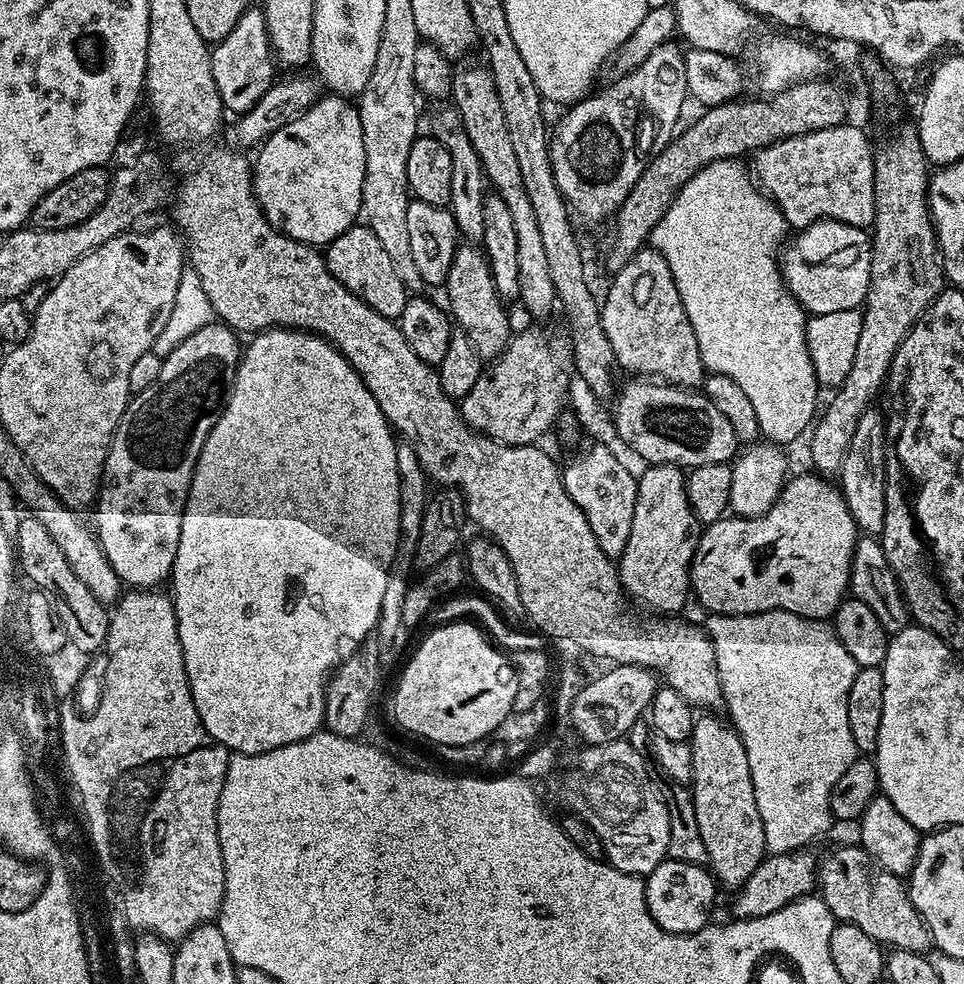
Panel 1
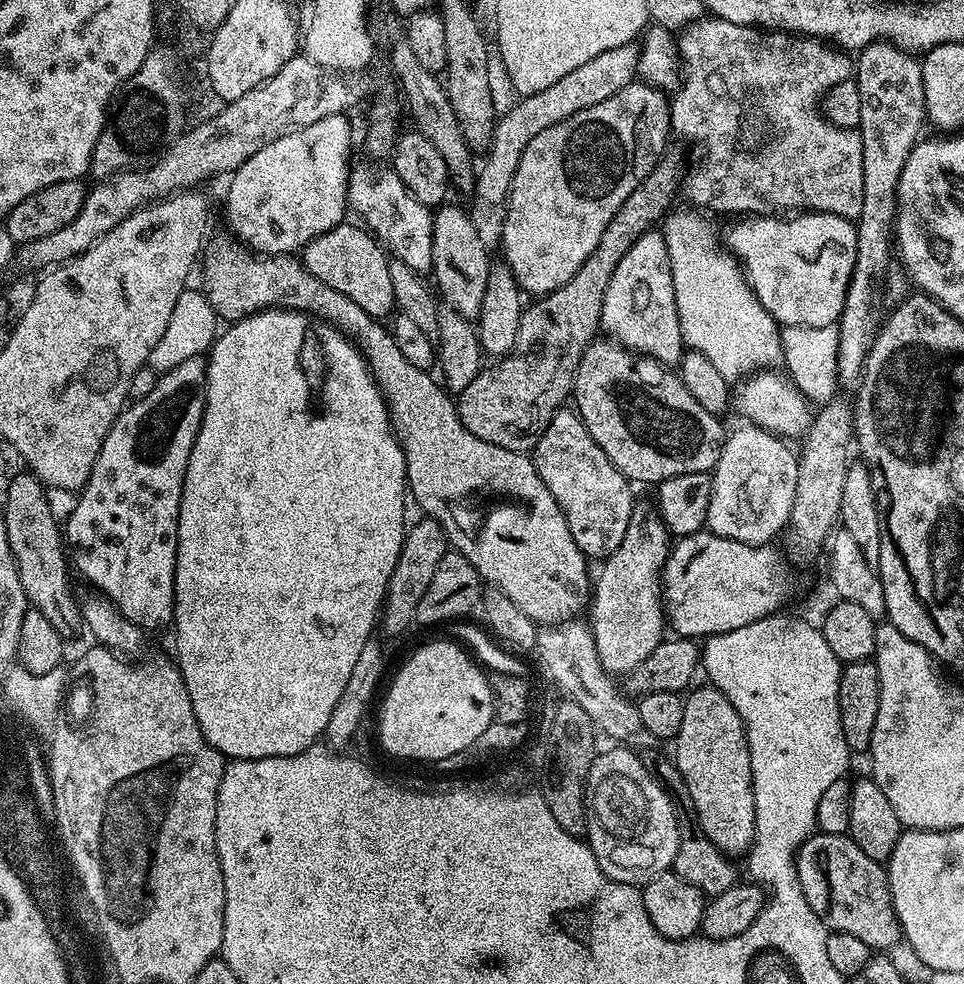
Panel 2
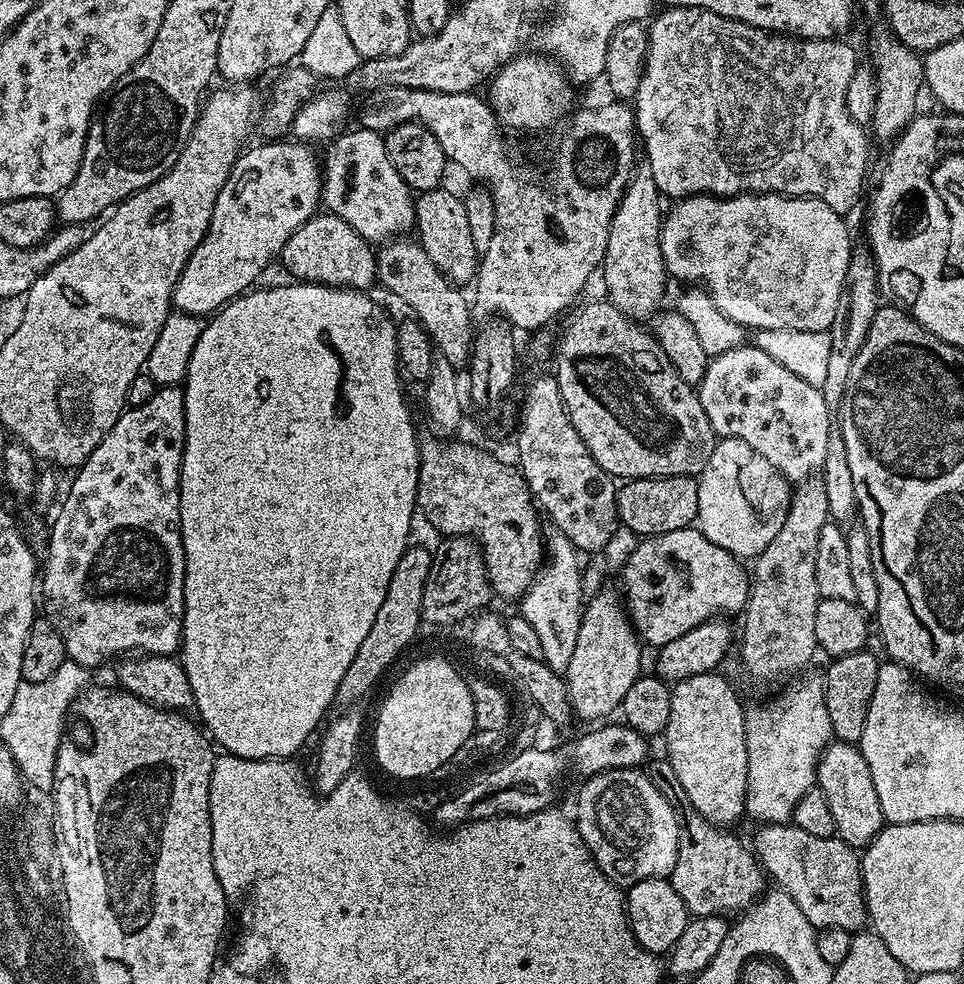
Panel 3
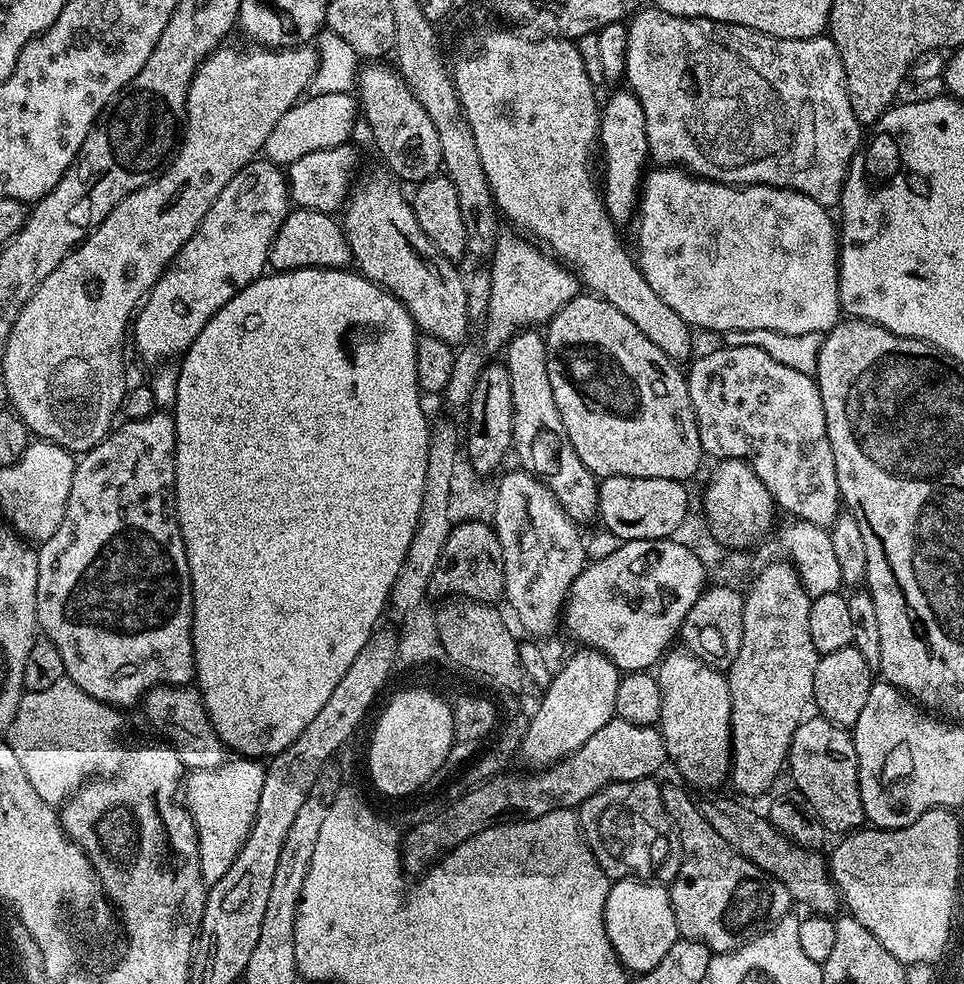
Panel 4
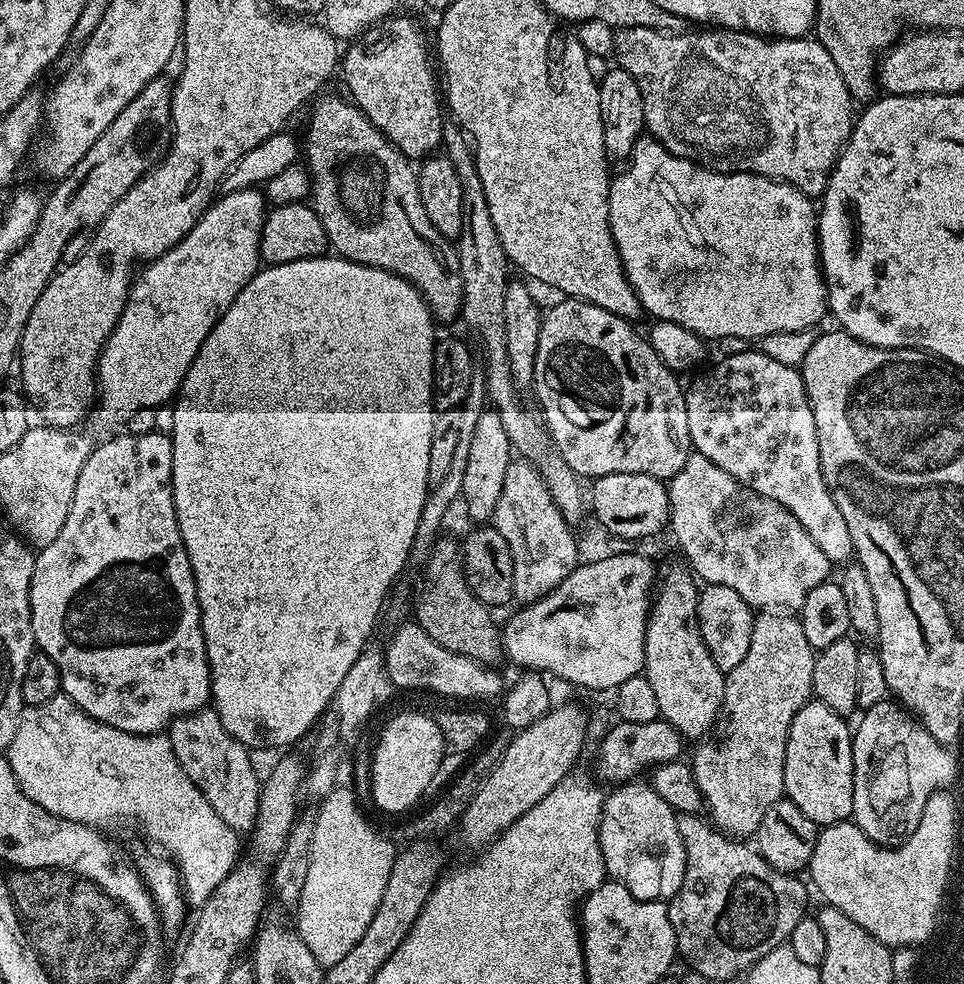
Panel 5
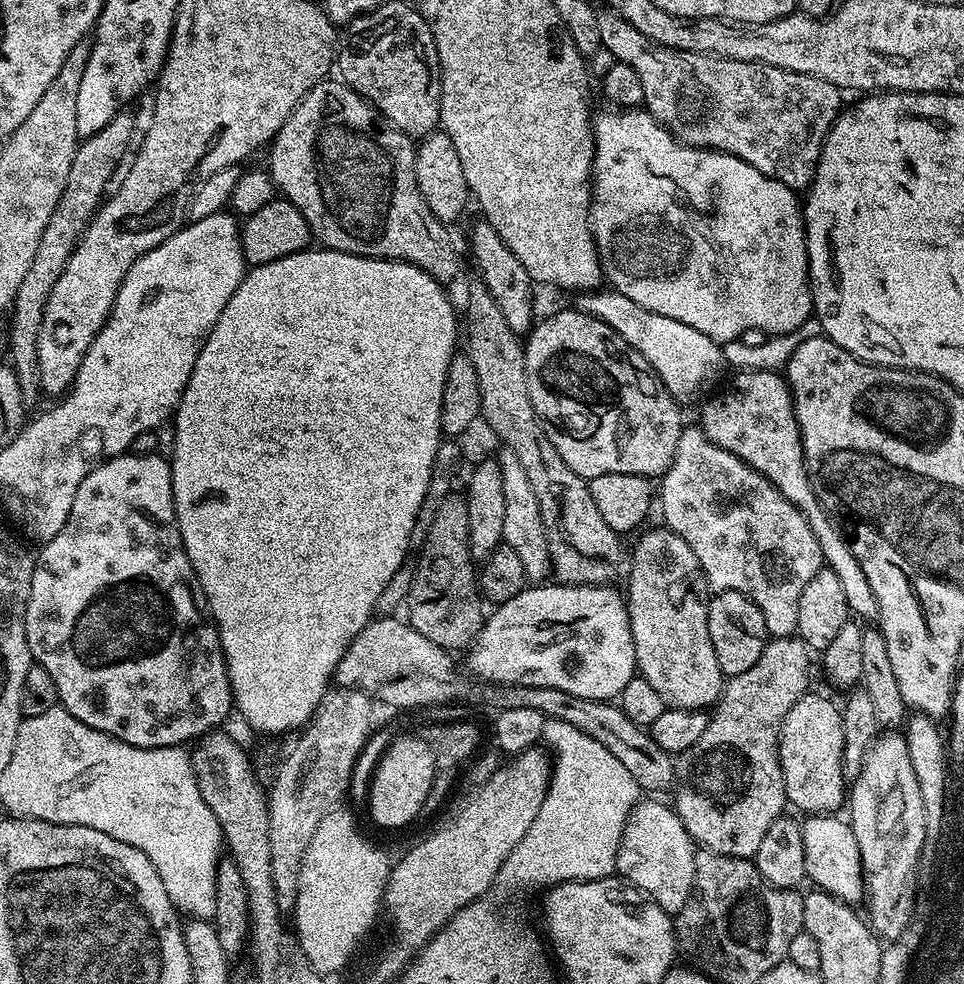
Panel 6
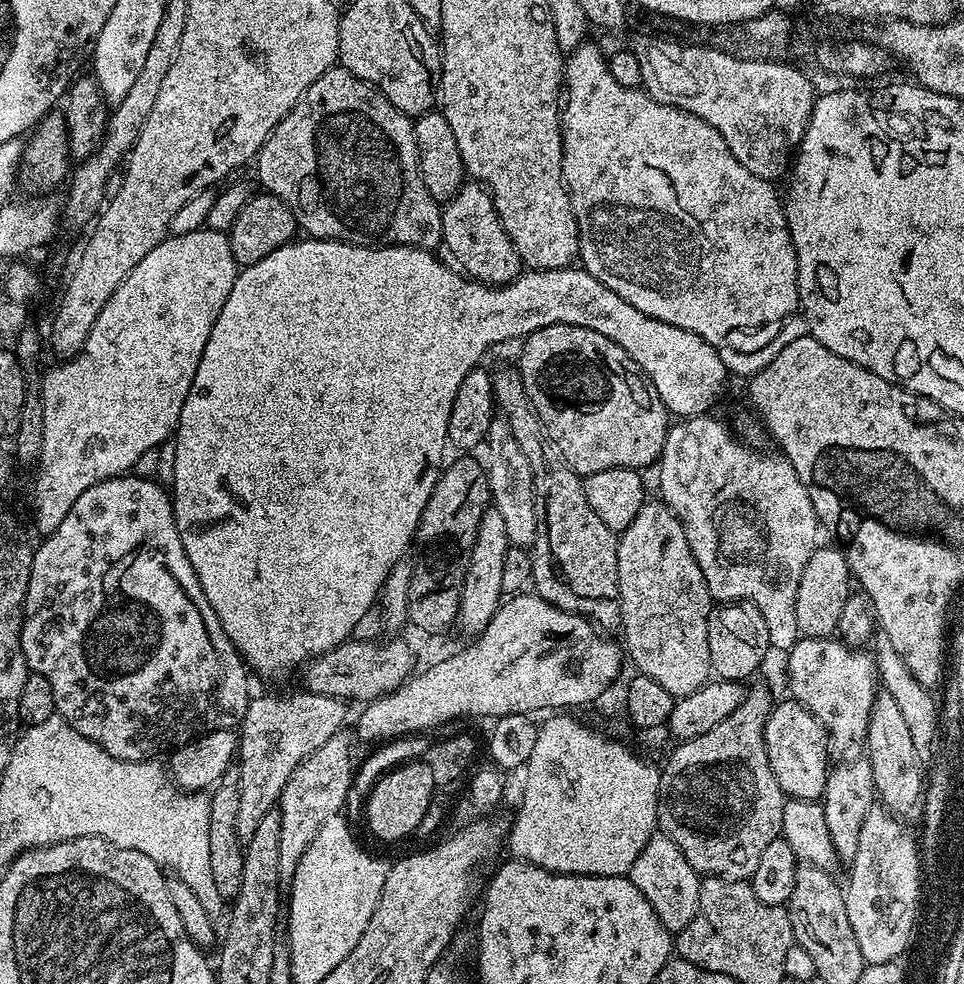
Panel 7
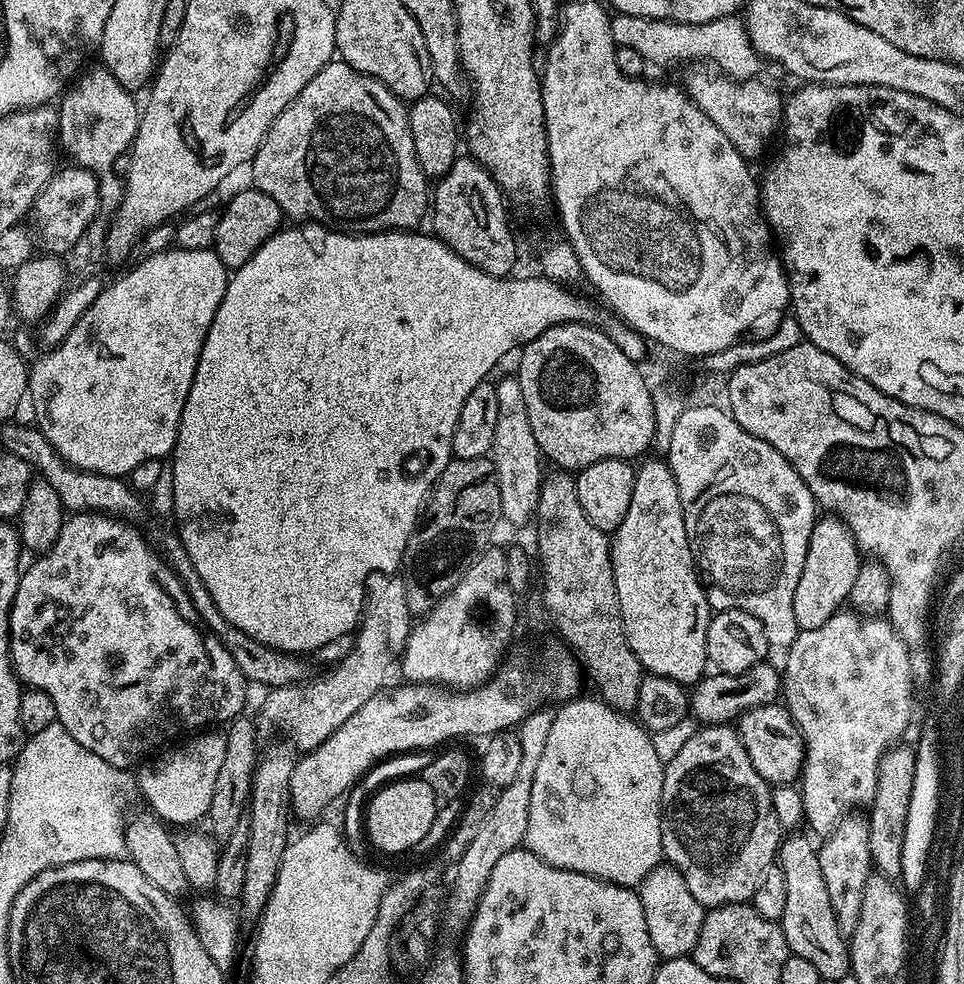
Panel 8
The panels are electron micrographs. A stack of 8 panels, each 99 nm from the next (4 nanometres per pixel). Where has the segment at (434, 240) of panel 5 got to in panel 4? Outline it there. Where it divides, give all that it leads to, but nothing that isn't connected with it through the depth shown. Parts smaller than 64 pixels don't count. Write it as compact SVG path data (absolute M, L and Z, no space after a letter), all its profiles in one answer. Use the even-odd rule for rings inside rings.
M383 167L376 168L364 181L353 187L343 209L342 227L344 237L352 251L352 260L360 275L373 280L379 288L384 288L396 300L401 300L412 316L417 329L425 336L442 338L451 346L460 346L468 336L470 321L467 316L467 283L453 261L440 253L438 246L426 238L426 230L418 222L409 197L404 196L401 181Z

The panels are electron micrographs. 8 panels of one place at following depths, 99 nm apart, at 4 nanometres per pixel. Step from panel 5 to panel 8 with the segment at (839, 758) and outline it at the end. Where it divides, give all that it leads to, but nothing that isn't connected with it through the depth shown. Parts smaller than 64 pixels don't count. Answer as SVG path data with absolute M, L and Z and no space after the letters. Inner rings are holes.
M783 703L763 704L754 710L746 710L738 718L740 741L754 764L754 770L770 786L792 786L804 771L804 739L798 726L792 721Z

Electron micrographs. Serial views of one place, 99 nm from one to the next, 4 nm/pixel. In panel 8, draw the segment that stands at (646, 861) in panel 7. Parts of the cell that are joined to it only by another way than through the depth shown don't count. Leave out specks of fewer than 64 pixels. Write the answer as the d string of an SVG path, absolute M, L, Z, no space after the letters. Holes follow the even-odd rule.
M662 862L638 885L642 910L646 914L646 930L650 930L650 942L654 942L657 957L679 960L687 957L698 942L706 909L690 894L686 878L667 862Z

